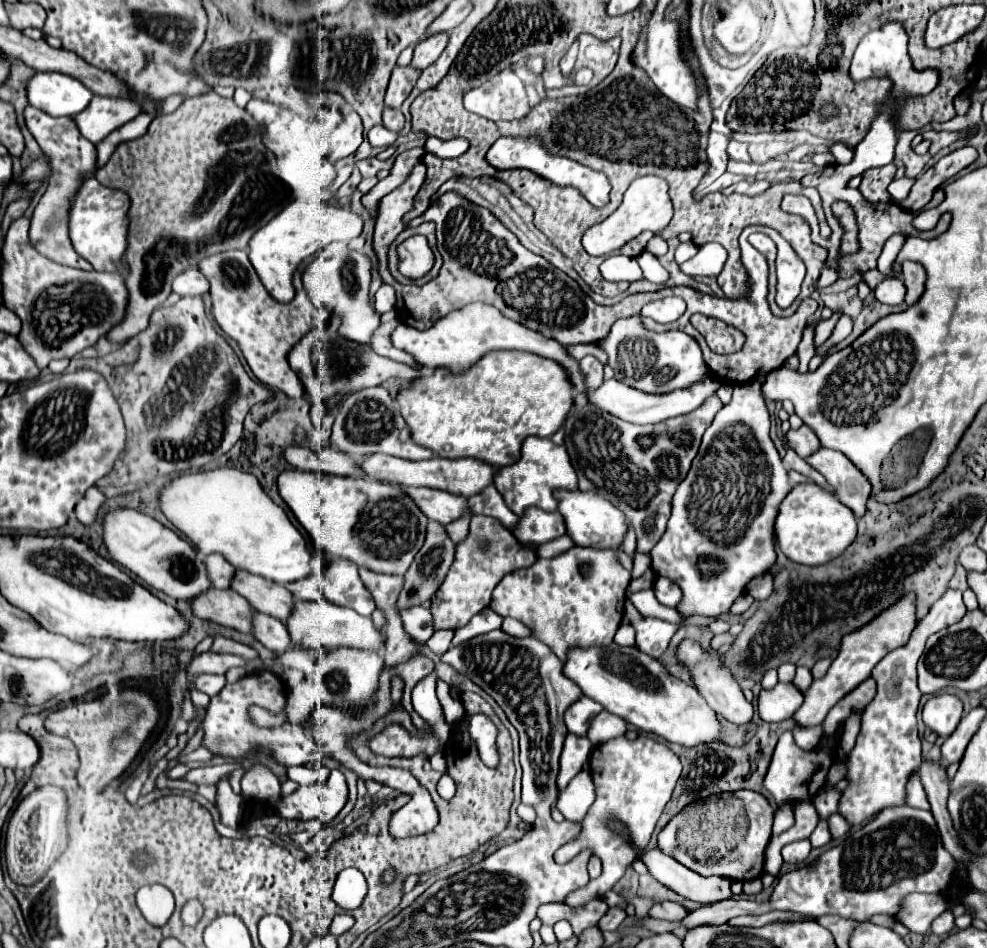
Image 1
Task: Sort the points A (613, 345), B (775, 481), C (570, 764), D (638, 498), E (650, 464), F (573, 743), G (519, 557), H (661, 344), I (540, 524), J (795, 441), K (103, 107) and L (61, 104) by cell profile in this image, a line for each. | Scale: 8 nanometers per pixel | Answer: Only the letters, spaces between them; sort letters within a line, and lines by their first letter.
A H
B
C F
D E
G
I
J
K
L

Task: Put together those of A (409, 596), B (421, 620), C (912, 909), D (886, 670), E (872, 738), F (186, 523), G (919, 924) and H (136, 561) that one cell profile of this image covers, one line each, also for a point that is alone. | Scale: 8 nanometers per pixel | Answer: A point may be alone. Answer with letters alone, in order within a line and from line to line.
A
B
C G
D E
F
H

